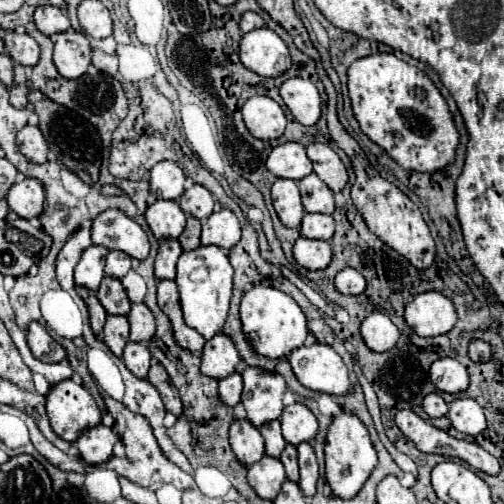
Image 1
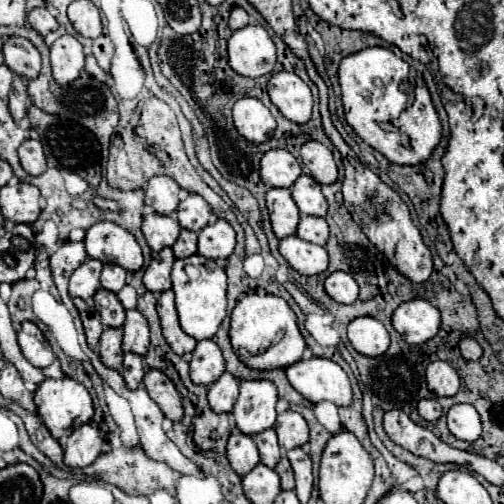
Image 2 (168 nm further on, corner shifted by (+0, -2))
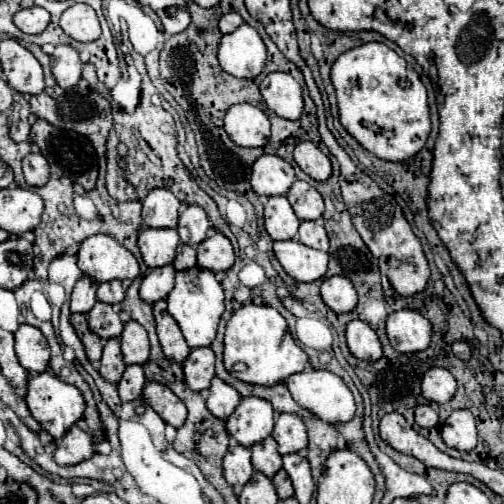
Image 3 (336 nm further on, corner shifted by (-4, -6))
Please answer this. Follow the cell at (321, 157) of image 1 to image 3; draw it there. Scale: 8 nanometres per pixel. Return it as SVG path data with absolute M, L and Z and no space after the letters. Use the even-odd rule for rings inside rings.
M300 142L294 148L294 160L296 164L314 180L328 180L332 166L326 154L320 152L320 148L312 142Z

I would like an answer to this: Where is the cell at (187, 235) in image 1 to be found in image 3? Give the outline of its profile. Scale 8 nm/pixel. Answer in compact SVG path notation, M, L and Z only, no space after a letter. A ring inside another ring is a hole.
M180 244L176 248L176 260L172 262L172 266L180 272L180 270L188 270L196 266L196 248L188 246L188 244Z

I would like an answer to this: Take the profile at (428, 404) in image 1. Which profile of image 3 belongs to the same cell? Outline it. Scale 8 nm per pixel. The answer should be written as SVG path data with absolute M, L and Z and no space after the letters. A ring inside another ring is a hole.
M418 406L414 410L414 418L416 418L416 424L422 426L422 428L434 428L438 426L438 412L432 408L432 406Z

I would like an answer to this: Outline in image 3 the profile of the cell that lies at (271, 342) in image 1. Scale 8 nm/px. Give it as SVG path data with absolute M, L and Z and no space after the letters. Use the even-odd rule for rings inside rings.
M246 304L240 310L236 310L228 320L224 334L224 366L226 370L230 370L234 378L248 384L274 386L278 382L284 382L288 376L302 372L306 364L308 364L306 352L290 336L288 324L278 310L264 304L262 306ZM236 362L246 364L246 368L242 372L234 372L232 366Z

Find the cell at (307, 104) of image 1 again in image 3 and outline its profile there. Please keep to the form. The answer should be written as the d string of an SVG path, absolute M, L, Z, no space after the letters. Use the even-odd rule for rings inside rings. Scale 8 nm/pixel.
M270 72L260 82L260 94L262 94L262 100L266 102L268 110L276 112L280 118L298 120L304 110L302 88L286 72Z

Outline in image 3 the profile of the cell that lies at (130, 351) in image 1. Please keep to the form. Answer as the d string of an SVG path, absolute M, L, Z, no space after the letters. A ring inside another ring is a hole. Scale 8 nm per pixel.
M126 366L124 376L122 376L120 384L118 384L120 400L122 402L138 400L142 396L144 384L146 384L146 378L144 378L144 372L142 372L142 366Z

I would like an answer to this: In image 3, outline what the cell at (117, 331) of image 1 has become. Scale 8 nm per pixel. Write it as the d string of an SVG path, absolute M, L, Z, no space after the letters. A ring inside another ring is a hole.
M118 338L114 340L106 340L104 342L104 350L102 350L102 358L100 358L100 376L112 384L118 384L118 380L122 378L124 372L124 362L122 362L122 352L120 352L120 344Z

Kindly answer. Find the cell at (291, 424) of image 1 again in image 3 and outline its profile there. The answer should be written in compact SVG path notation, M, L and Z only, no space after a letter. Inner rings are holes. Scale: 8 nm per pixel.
M280 414L274 424L272 438L278 442L278 452L282 456L304 450L306 448L306 426L302 418L294 414Z

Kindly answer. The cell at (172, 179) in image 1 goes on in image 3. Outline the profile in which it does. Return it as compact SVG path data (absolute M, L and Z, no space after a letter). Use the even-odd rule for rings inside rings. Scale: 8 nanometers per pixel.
M154 188L142 202L142 224L148 228L176 228L180 200L166 188Z

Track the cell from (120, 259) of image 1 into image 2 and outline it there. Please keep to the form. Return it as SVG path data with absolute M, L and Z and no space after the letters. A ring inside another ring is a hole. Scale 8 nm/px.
M104 264L102 276L100 276L100 286L112 292L120 292L122 286L126 284L126 270L118 264Z

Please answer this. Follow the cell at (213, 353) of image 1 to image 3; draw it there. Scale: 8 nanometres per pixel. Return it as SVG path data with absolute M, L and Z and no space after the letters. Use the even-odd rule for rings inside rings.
M192 348L182 364L184 384L190 390L206 390L214 378L214 352L210 348Z

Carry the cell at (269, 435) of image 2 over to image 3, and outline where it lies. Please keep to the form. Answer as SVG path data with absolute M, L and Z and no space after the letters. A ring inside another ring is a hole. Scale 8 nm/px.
M272 436L254 444L252 448L252 466L254 470L262 472L264 476L272 478L282 468L282 456L278 454L278 444Z

